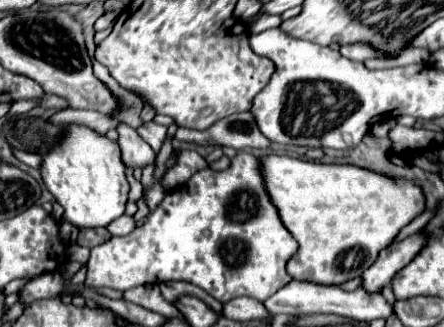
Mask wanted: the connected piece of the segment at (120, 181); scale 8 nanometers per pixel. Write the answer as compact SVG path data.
M66 124L64 146L56 146L56 150L48 152L40 166L48 192L64 208L64 218L76 228L108 226L124 214L130 192L124 170L118 142L84 124Z

